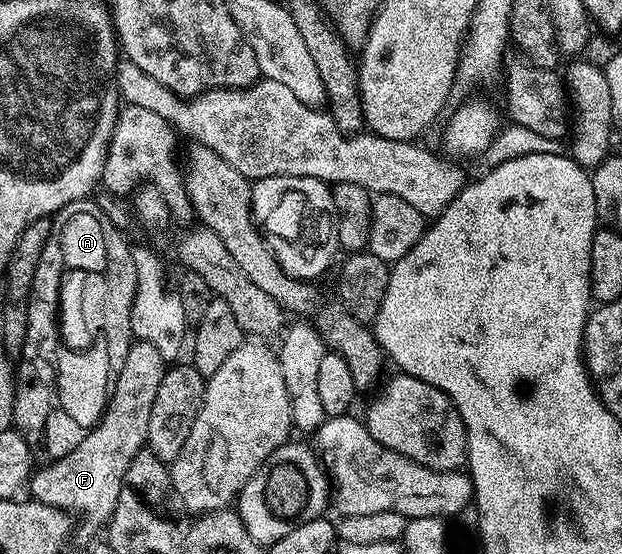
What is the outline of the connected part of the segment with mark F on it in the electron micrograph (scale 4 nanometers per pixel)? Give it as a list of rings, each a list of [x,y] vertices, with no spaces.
[[[131,341],[122,370],[109,391],[102,419],[84,440],[80,440],[80,444],[76,444],[76,448],[72,448],[72,452],[38,468],[42,470],[33,471],[28,482],[29,497],[35,502],[58,506],[75,515],[78,513],[90,526],[109,523],[120,496],[122,475],[138,451],[146,446],[152,400],[156,400],[156,391],[160,389],[160,380],[167,369],[167,363],[152,344]]]

